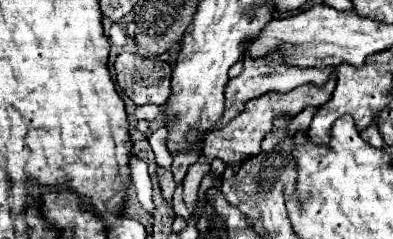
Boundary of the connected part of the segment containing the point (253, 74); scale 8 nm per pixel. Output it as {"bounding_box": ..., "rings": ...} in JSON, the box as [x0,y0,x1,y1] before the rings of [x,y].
{"bounding_box":[214,51,334,129],"rings":[[[272,51],[264,57],[246,57],[244,55],[244,71],[236,77],[236,79],[230,79],[228,85],[226,85],[226,111],[222,115],[222,119],[214,125],[216,129],[220,127],[226,127],[228,121],[232,121],[234,117],[238,117],[242,111],[244,111],[244,105],[250,101],[250,99],[256,99],[256,97],[262,97],[270,91],[274,93],[288,93],[290,89],[298,87],[298,85],[304,85],[304,83],[310,83],[310,85],[324,85],[330,77],[332,77],[334,69],[318,69],[318,67],[296,67],[296,65],[288,65],[280,51]]]}

